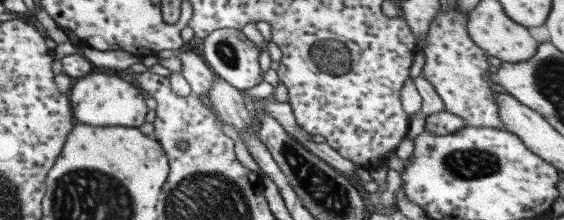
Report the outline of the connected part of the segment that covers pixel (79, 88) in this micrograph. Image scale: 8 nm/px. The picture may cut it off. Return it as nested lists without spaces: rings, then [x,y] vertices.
[[[87,74],[80,77],[67,91],[71,114],[76,124],[137,128],[143,124],[145,113],[148,111],[143,101],[145,96],[139,88],[116,74]]]

